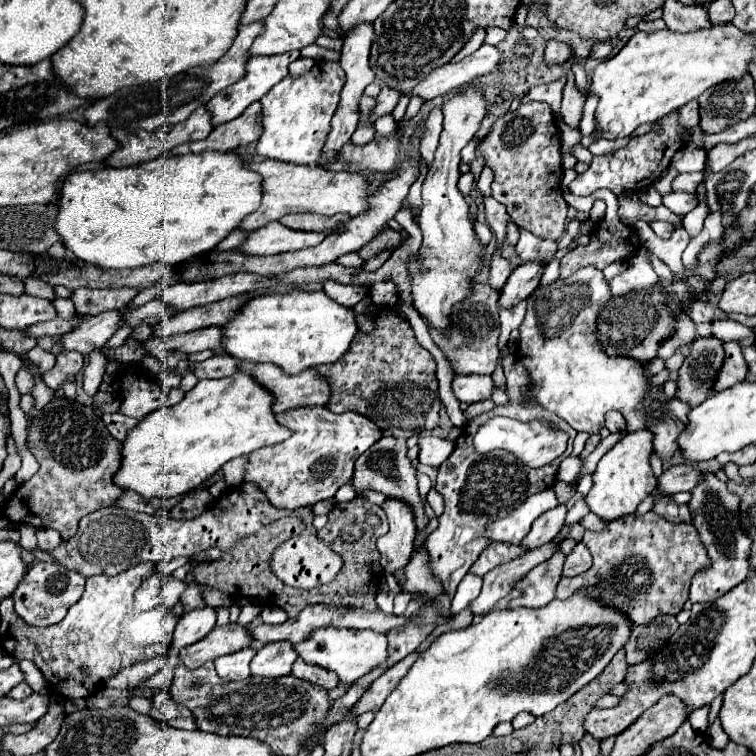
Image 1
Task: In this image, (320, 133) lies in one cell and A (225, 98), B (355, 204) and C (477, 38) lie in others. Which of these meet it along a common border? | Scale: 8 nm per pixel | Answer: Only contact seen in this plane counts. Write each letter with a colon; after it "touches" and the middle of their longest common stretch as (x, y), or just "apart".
A: touches (273, 86)
B: touches (290, 163)
C: apart

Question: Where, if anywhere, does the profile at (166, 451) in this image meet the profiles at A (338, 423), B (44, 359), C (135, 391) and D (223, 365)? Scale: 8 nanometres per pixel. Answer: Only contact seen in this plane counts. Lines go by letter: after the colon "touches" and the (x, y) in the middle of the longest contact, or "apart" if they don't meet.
A: touches (274, 443)
B: apart
C: touches (164, 407)
D: touches (218, 378)

